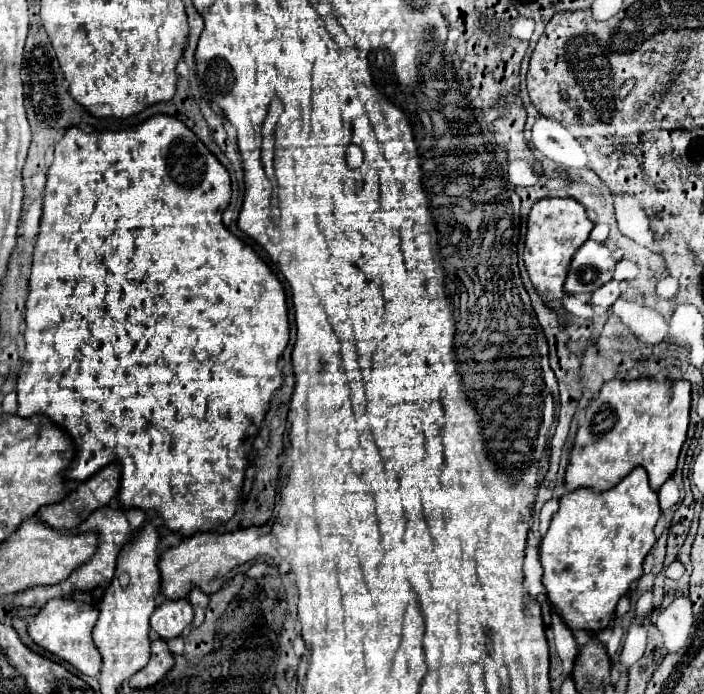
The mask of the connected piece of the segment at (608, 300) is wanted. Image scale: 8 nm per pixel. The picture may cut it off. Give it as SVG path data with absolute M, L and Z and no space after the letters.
M611 280L607 284L603 284L601 288L597 288L593 294L591 294L591 306L601 306L601 308L611 308L611 304L615 302L615 298L621 294L619 290L619 282L617 280Z

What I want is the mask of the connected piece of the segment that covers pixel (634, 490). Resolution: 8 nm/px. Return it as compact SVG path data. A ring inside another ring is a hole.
M633 468L617 486L597 492L589 488L577 488L567 492L559 502L559 512L553 516L547 534L541 540L541 564L543 564L543 586L549 602L557 608L563 622L569 628L601 630L609 624L617 600L629 590L629 584L637 580L643 570L643 558L655 544L653 528L657 524L661 510L657 492L649 486L645 468Z

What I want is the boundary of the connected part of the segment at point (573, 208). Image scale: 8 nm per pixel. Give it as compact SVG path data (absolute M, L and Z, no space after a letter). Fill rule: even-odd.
M541 198L539 202L535 202L535 206L529 212L527 238L525 238L525 250L523 250L525 268L529 272L533 286L541 294L541 298L555 310L563 308L561 304L561 298L565 296L563 280L565 280L571 256L589 238L591 228L593 224L585 208L571 198Z

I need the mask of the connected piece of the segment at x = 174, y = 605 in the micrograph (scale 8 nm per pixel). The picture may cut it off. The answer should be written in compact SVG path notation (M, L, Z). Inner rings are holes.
M187 598L179 600L165 600L151 616L151 628L163 640L171 640L181 636L183 630L191 624L193 610Z

